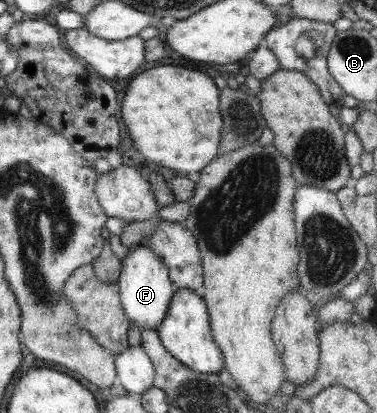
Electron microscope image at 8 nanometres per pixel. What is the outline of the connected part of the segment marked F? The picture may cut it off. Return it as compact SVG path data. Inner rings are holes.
M144 245L130 247L121 261L121 272L116 285L119 288L119 299L126 317L140 329L154 329L164 318L172 294L177 289L168 278L168 272L152 250Z

